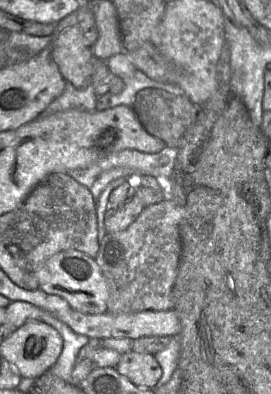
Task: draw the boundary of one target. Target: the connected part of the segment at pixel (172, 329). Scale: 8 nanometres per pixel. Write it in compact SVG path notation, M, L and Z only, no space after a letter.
M70 309L69 311L55 313L54 316L65 323L75 333L85 335L90 340L104 340L107 338L129 338L136 340L151 336L177 337L181 329L179 318L173 309L166 311L142 311L128 314L105 312L96 315L83 314Z

